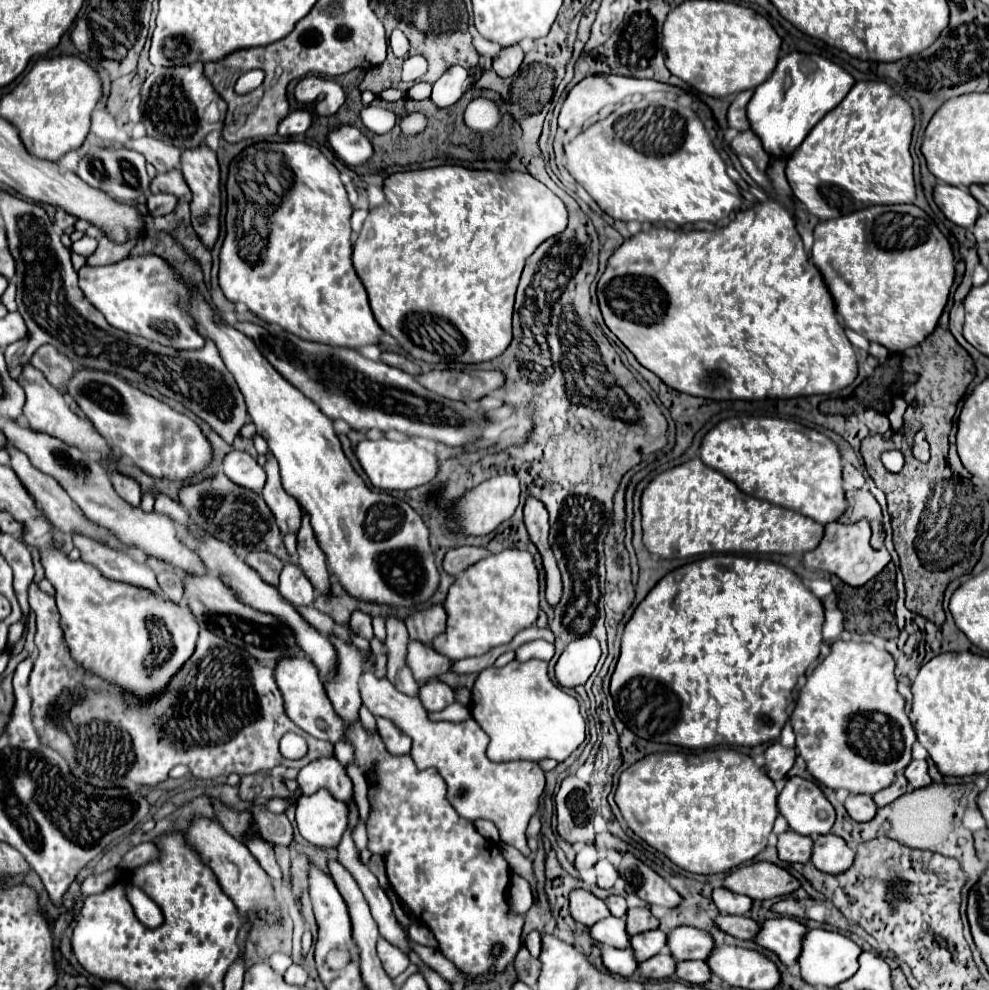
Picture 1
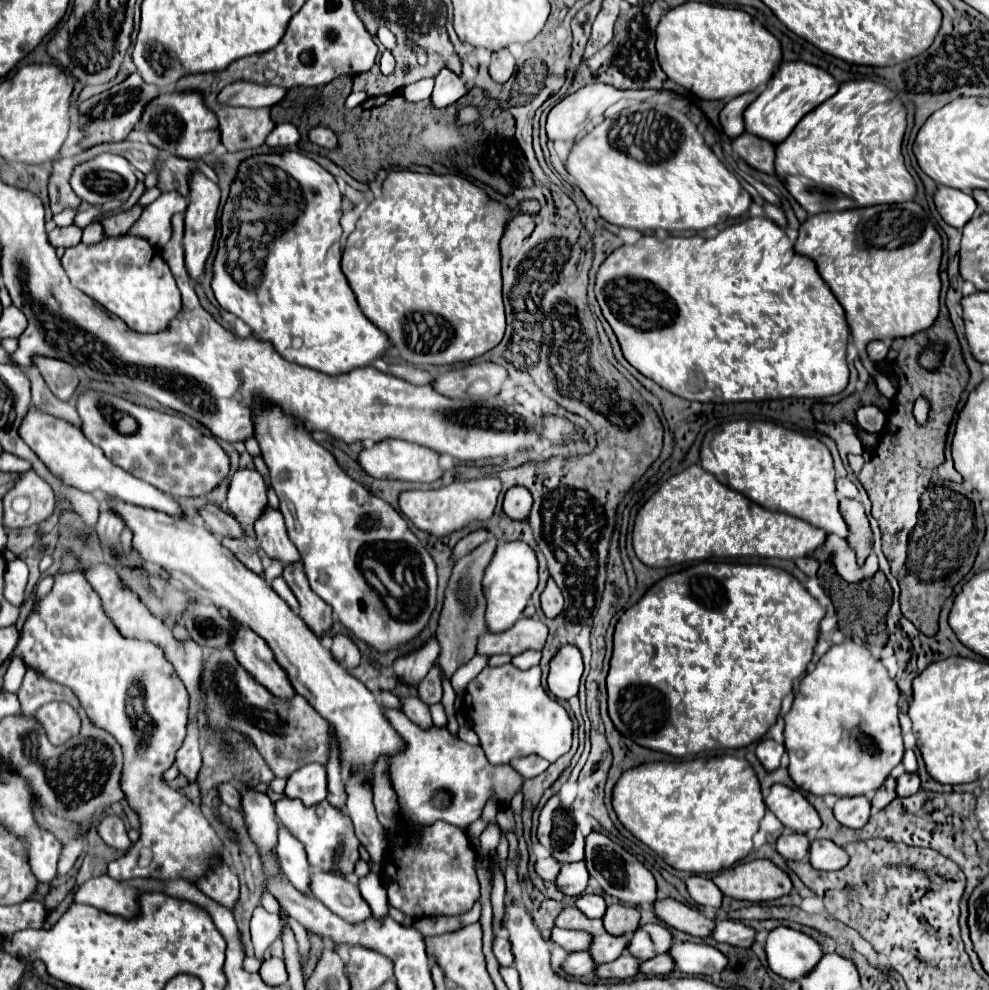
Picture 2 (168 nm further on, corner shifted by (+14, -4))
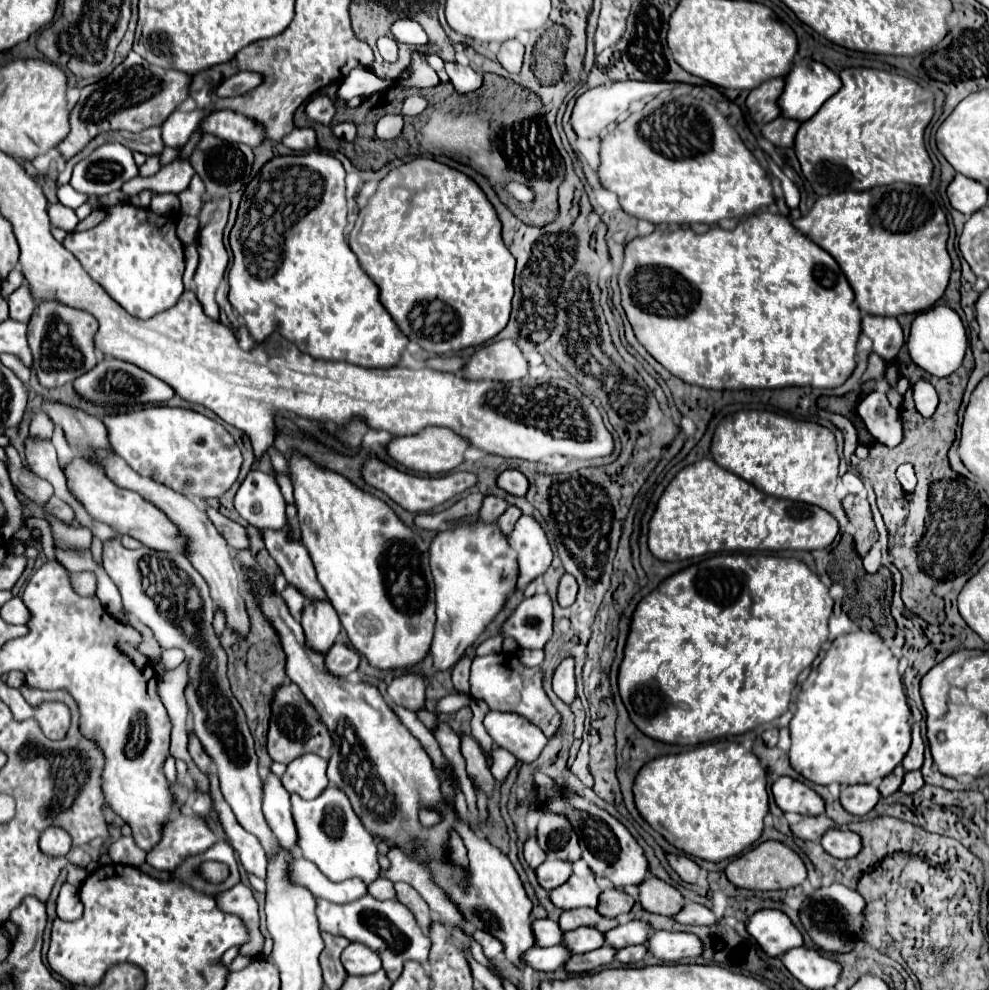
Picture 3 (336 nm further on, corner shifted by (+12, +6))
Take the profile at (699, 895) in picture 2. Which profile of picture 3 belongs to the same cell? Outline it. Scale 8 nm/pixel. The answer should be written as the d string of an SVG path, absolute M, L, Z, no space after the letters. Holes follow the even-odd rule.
M666 853L666 859L668 859L670 867L672 867L684 881L696 883L698 873L700 873L700 867L698 867L692 859L688 859L688 857L684 857L684 855L672 855L672 853Z

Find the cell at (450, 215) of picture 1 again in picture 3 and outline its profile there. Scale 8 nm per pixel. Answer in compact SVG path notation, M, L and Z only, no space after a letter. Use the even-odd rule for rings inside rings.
M426 155L415 156L407 162L402 163L400 167L394 167L380 183L376 193L370 197L370 201L366 203L366 207L360 209L358 221L350 233L350 249L358 255L358 261L362 265L362 269L374 279L374 283L380 287L380 301L382 305L388 309L388 313L392 315L392 319L396 321L396 325L402 329L402 333L410 339L416 341L422 349L430 351L430 353L450 353L450 351L460 351L466 347L476 347L486 343L488 339L496 337L508 323L510 319L510 311L512 311L512 295L514 295L514 267L516 267L516 259L514 255L506 249L504 241L502 241L502 223L498 221L498 215L494 213L494 205L490 205L490 201L486 199L484 191L464 173L438 163L435 159L430 159Z

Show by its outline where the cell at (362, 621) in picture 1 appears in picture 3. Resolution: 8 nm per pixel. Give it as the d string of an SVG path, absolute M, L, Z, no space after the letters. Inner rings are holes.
M336 641L332 645L332 649L326 653L324 661L326 661L328 673L334 673L336 677L348 677L352 671L356 671L360 657L354 649L350 649L344 643Z

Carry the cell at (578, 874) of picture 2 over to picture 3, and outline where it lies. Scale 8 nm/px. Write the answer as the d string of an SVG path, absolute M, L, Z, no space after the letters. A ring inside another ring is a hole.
M546 859L540 867L536 867L536 879L546 891L560 887L566 881L566 877L570 877L570 873L572 863L558 859Z

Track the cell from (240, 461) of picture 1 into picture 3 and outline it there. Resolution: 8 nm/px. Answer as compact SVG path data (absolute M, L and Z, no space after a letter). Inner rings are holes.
M252 469L244 479L236 493L234 505L240 517L260 531L284 529L288 523L286 501L276 479L258 469Z

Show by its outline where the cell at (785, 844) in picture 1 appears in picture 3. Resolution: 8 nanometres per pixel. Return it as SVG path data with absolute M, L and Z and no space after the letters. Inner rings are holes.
M826 815L804 817L800 823L792 825L792 833L804 841L820 841L822 835L834 827L834 821Z

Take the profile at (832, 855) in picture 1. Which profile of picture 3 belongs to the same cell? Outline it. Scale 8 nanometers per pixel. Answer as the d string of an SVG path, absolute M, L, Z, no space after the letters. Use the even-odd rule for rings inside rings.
M830 829L824 837L822 837L822 847L826 853L830 853L832 857L838 859L850 859L856 857L862 849L862 839L850 831L850 829Z

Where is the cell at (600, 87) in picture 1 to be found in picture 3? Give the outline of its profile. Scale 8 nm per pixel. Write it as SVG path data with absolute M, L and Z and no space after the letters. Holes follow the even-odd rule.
M620 81L614 85L602 85L602 87L594 87L588 89L584 95L580 95L576 99L576 107L572 113L572 127L578 133L578 137L590 139L590 137L600 137L604 129L608 129L612 123L616 123L620 117L624 117L624 113L628 111L632 101L640 101L648 95L658 95L664 89L674 87L674 83L640 83L640 81Z

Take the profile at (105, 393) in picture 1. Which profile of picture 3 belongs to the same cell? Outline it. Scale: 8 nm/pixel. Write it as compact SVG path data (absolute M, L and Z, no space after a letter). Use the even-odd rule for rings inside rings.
M148 405L146 409L134 409L132 413L120 413L104 417L104 425L108 427L108 437L112 449L142 477L150 477L182 495L188 497L220 497L224 495L232 483L238 479L242 453L232 439L232 435L216 421L208 419L202 413L180 407L156 407Z

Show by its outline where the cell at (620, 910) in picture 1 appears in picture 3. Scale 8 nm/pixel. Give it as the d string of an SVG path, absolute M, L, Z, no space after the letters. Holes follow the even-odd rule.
M570 875L566 883L550 891L550 901L554 907L568 911L576 907L596 907L598 895L600 895L600 887L594 875L586 875L586 877Z

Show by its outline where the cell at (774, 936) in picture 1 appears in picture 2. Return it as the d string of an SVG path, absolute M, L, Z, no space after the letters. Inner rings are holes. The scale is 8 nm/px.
M718 921L716 929L712 933L712 939L718 943L728 943L734 947L744 947L750 949L756 941L756 929L740 923L740 921Z

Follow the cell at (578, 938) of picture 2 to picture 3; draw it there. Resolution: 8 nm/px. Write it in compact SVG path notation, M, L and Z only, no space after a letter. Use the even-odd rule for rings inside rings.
M536 919L532 921L532 929L538 947L552 947L562 943L562 931L552 919Z

